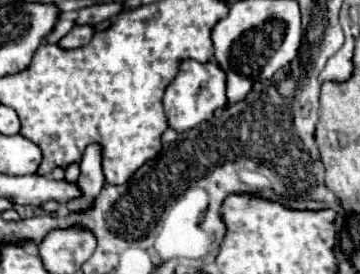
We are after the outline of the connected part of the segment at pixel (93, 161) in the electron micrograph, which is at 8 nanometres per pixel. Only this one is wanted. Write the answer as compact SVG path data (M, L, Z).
M89 143L85 147L83 159L81 159L81 175L77 179L83 197L81 199L73 199L69 201L69 209L79 211L89 207L89 203L93 203L93 199L99 195L103 183L105 183L105 175L103 175L103 147L99 143Z

